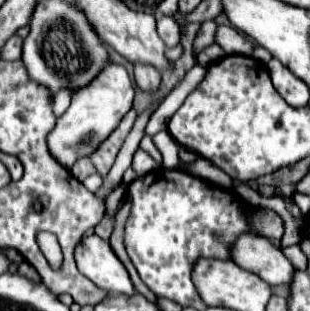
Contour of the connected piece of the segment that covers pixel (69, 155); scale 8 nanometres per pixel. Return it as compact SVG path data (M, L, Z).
M107 65L89 85L85 85L85 89L77 89L77 93L73 93L69 109L57 117L57 123L47 137L49 153L53 153L53 159L59 165L71 169L77 159L89 157L89 153L93 153L93 149L97 149L97 145L101 145L101 141L105 141L105 137L117 129L131 105L133 85L127 71L121 65Z

